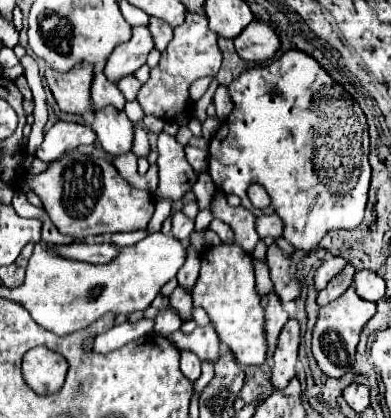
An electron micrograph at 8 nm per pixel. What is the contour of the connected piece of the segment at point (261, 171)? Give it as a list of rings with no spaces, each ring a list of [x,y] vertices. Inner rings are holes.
[[[291,49],[265,67],[253,67],[241,73],[241,77],[229,85],[233,111],[209,141],[209,175],[213,177],[215,185],[223,193],[241,197],[241,205],[253,215],[279,215],[279,219],[283,221],[283,239],[287,239],[295,247],[295,251],[303,253],[319,249],[321,239],[331,229],[359,227],[367,205],[367,191],[371,181],[367,155],[351,163],[351,179],[355,179],[355,183],[323,183],[323,179],[315,175],[315,111],[311,111],[311,99],[315,99],[317,91],[331,91],[331,87],[335,87],[335,81],[321,69],[321,65],[313,57],[305,55],[303,51]],[[251,183],[261,183],[269,193],[271,205],[267,209],[261,211],[251,205],[247,197],[247,187]]]

